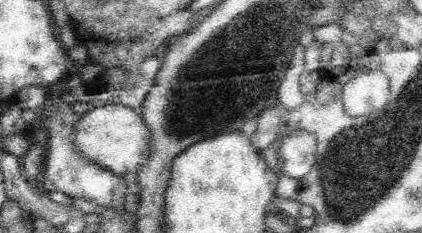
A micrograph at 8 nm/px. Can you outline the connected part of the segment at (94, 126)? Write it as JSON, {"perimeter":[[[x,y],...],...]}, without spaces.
{"perimeter":[[[111,103],[87,111],[74,126],[73,140],[83,156],[118,175],[135,174],[148,159],[152,147],[151,131],[140,109]]]}

